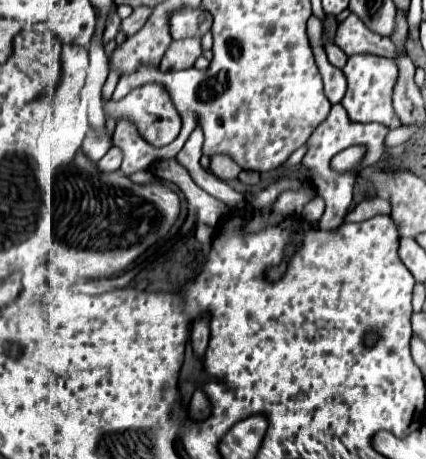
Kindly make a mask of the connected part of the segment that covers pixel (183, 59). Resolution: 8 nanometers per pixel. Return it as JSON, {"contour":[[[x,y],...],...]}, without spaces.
{"contour":[[[184,39],[184,41],[172,41],[168,51],[164,53],[160,61],[160,71],[170,71],[170,69],[190,69],[194,61],[202,55],[200,49],[200,39]]]}

